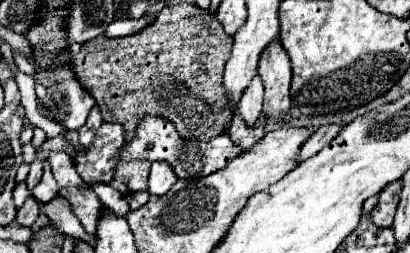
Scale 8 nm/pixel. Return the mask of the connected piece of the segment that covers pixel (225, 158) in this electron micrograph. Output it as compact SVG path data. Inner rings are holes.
M146 117L138 125L136 137L128 145L124 145L120 157L122 157L122 161L132 161L132 159L166 161L166 163L170 163L170 167L174 169L174 173L180 179L194 179L194 177L202 177L202 175L206 177L210 173L224 169L240 153L242 153L242 149L226 133L218 135L210 141L182 141L182 137L174 129L174 125L170 125L170 121L160 119L160 117Z

